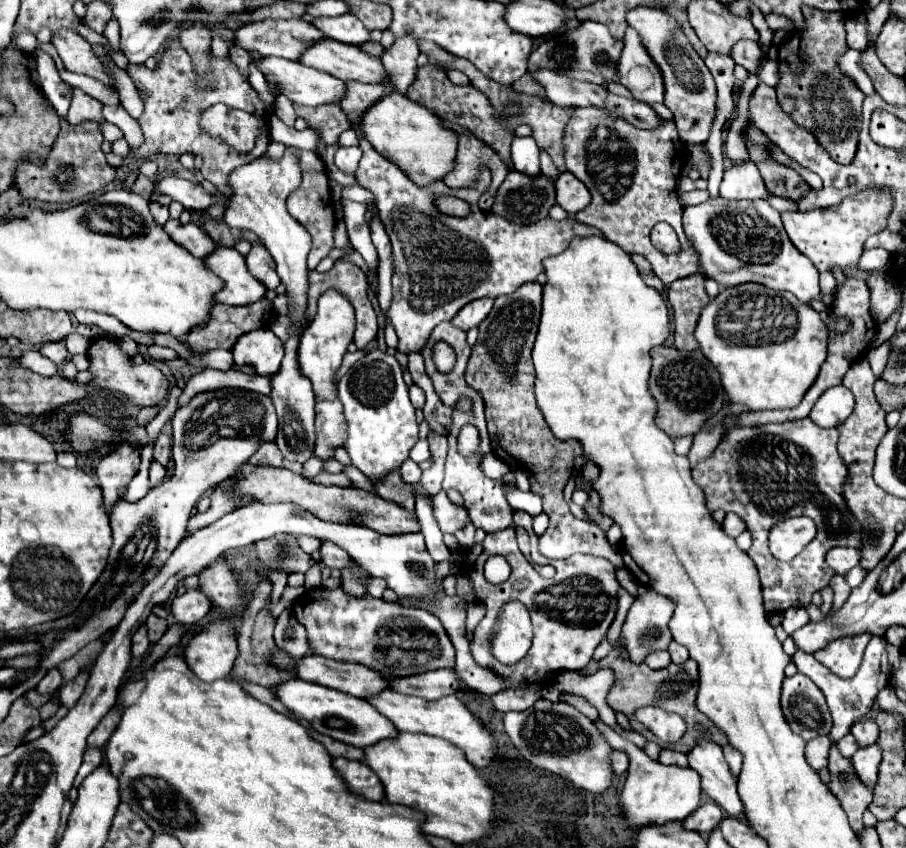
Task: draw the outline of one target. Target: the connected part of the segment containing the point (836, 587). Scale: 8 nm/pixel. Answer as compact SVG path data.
M838 574L833 576L829 586L834 592L833 605L830 613L834 613L843 606L845 601L848 599L852 589L846 583L844 576Z

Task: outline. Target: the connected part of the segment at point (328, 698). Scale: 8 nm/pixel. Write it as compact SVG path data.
M290 678L286 680L286 684L278 684L278 688L272 688L272 692L274 698L280 700L296 718L306 720L320 734L340 740L344 744L364 748L396 734L394 724L362 698L346 696L344 692L334 692L330 688L322 688L318 684L310 684L298 678Z

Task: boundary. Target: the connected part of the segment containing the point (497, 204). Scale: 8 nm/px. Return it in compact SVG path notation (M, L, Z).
M510 170L506 180L500 184L500 188L496 192L492 212L506 218L508 222L518 224L518 226L528 226L528 224L534 224L542 218L548 218L548 212L554 204L556 204L556 188L554 188L552 178L544 176L542 172L536 176L528 176L518 170Z

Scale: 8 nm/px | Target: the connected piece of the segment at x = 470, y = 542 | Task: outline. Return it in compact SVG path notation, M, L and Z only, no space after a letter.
M468 522L466 528L458 530L458 534L454 534L454 536L460 546L474 546L474 532L476 532L476 528L472 526L472 522Z

